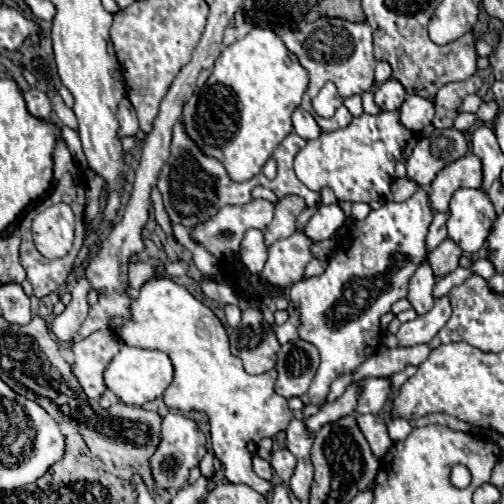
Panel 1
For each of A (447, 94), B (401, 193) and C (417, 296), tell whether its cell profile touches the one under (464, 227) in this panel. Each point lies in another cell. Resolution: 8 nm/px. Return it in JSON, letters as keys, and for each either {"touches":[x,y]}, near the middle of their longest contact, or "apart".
{"A":"apart","B":"apart","C":"apart"}

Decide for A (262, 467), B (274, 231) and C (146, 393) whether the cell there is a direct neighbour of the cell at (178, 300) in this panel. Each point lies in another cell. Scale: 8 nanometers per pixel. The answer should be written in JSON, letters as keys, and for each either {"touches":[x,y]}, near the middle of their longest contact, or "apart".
{"A":{"touches":[256,473]},"B":"apart","C":{"touches":[163,353]}}

